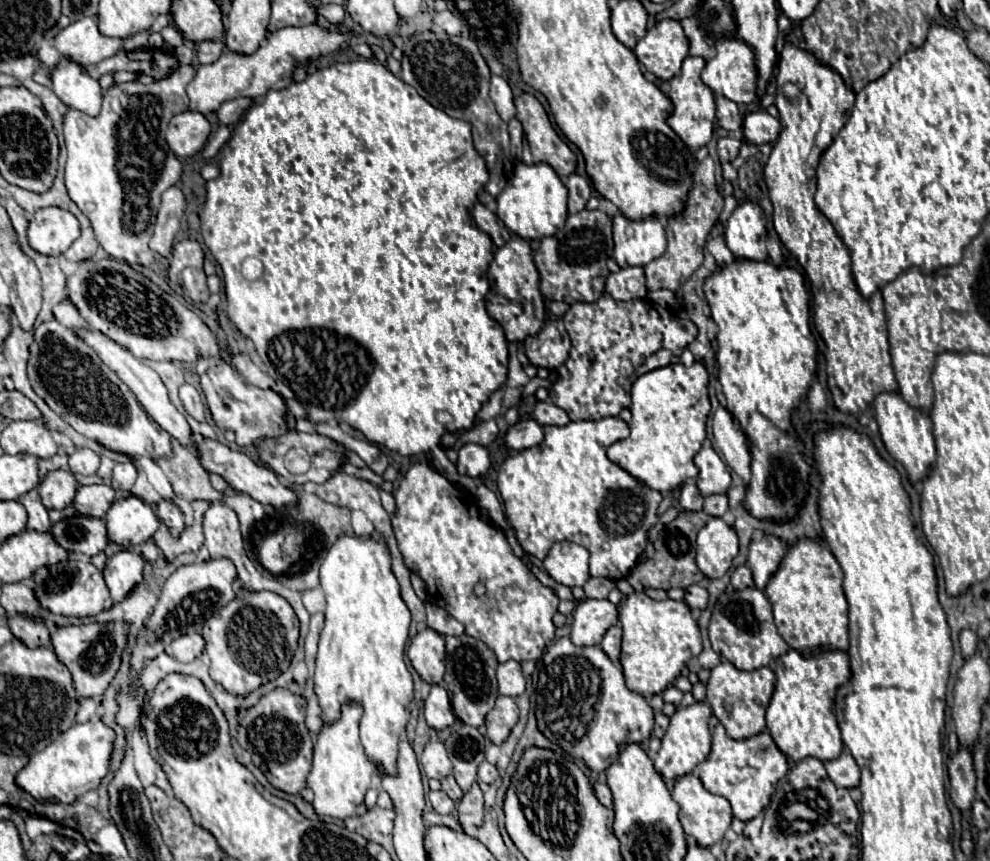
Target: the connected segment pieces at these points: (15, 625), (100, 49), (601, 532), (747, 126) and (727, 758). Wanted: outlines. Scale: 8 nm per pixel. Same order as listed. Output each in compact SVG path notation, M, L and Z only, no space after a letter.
M15 615L7 619L9 629L15 639L25 643L27 647L49 647L51 635L41 621L31 621L25 615Z
M85 17L61 29L53 45L63 57L85 67L115 55L121 49L121 39L101 35L97 17Z
M603 417L599 421L573 421L563 427L543 429L543 443L507 457L497 477L497 485L505 503L505 515L509 525L515 529L519 545L529 555L543 559L553 543L573 541L589 551L591 577L607 577L613 581L627 577L645 551L647 531L659 521L657 507L663 499L659 491L647 489L647 485L631 477L631 473L607 459L605 447L625 439L629 435L629 425L621 417Z
M765 109L747 113L743 119L743 137L747 143L753 143L753 145L775 143L779 137L779 131L781 131L779 119L771 117Z
M717 725L713 731L711 755L707 757L707 761L699 763L693 773L701 779L707 791L715 795L723 795L731 803L733 817L747 823L769 805L771 793L775 791L779 779L787 775L787 771L789 771L787 757L779 751L779 747L775 745L775 741L767 731L737 741L727 737L723 725Z

